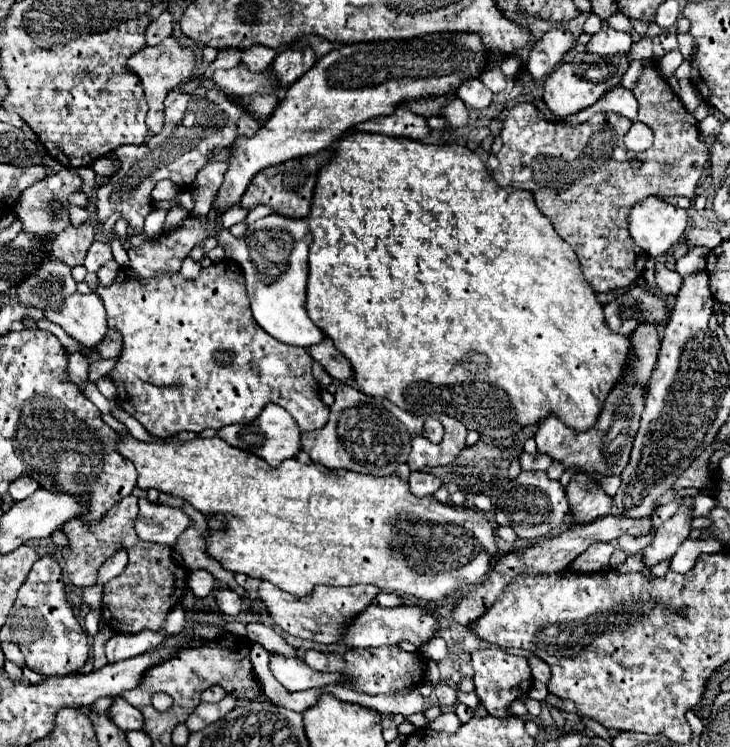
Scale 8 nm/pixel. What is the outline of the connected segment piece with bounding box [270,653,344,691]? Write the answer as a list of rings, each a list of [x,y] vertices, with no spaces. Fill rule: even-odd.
[[[278,653],[270,657],[270,669],[274,677],[290,691],[306,691],[324,685],[340,685],[340,681],[344,681],[342,673],[322,673],[310,669],[300,659],[290,659]]]

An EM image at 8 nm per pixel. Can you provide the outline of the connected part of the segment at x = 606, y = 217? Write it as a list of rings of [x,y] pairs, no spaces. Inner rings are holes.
[[[646,61],[644,73],[636,85],[636,97],[640,103],[638,121],[646,123],[654,131],[654,145],[642,153],[634,153],[626,149],[622,137],[630,129],[632,121],[616,113],[596,113],[586,123],[580,123],[576,127],[562,127],[546,121],[534,103],[518,103],[508,109],[508,117],[500,133],[504,145],[496,155],[500,167],[494,171],[494,179],[502,187],[510,185],[514,189],[524,189],[532,193],[540,213],[550,219],[556,233],[576,251],[582,263],[584,277],[596,293],[628,287],[644,271],[647,255],[632,241],[632,237],[628,237],[628,229],[626,229],[628,227],[626,217],[632,205],[648,195],[658,195],[658,197],[684,195],[688,199],[694,199],[696,185],[710,157],[708,145],[698,139],[696,119],[686,111],[686,107],[670,89],[666,79],[660,77],[652,61]],[[632,159],[640,159],[642,167],[632,168],[628,163]]]

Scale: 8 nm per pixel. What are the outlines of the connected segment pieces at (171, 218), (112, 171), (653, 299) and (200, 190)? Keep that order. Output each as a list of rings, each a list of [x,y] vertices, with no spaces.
[[[172,207],[172,209],[168,211],[164,231],[172,229],[172,225],[180,225],[180,217],[188,217],[188,211],[186,211],[186,209],[182,209],[182,207]]]
[[[108,155],[108,157],[100,157],[100,161],[94,161],[92,163],[92,169],[100,177],[112,177],[112,175],[116,175],[120,171],[120,165],[114,163],[112,157]]]
[[[634,285],[622,297],[604,305],[606,323],[614,333],[632,335],[638,325],[664,325],[668,321],[668,305],[656,293]]]
[[[212,161],[198,173],[198,177],[194,181],[194,187],[192,187],[192,193],[196,197],[196,207],[192,209],[194,213],[208,215],[210,205],[212,205],[220,185],[222,185],[226,169],[228,169],[226,161]]]

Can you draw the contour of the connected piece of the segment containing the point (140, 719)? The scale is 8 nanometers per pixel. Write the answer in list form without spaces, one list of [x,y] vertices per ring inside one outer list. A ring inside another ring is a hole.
[[[116,697],[114,705],[108,709],[108,715],[124,731],[142,731],[144,729],[144,715],[136,707],[128,705],[122,697]]]

